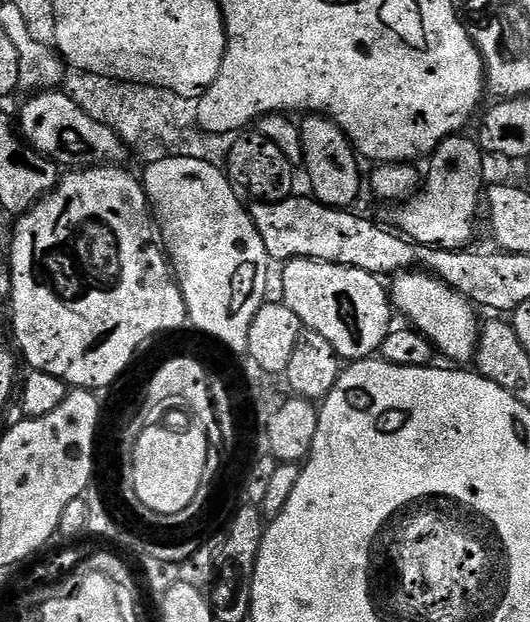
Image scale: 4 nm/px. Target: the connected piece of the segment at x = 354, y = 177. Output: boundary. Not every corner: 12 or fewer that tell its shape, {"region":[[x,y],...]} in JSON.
{"region":[[324,116],[300,119],[312,197],[336,210],[361,194],[359,155]]}

